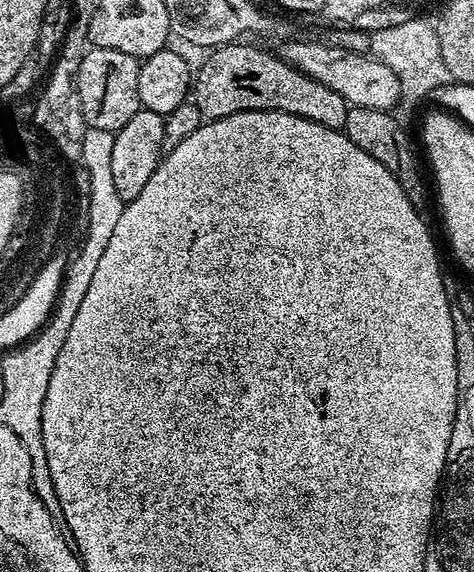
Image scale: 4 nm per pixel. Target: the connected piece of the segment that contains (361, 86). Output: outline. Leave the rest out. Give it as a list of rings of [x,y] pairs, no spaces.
[[[288,39],[283,42],[282,56],[298,71],[318,79],[330,87],[330,91],[338,91],[349,106],[366,107],[367,109],[382,109],[392,111],[400,104],[400,79],[395,68],[391,69],[387,60],[375,61],[371,55],[346,51],[339,47],[324,46],[319,39],[312,41],[296,41]]]

